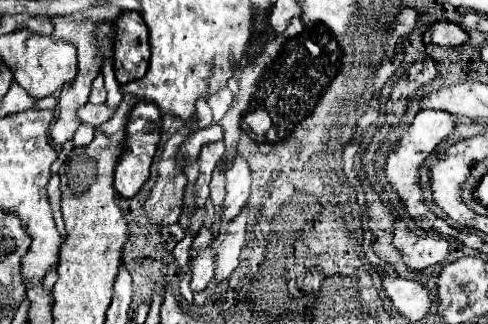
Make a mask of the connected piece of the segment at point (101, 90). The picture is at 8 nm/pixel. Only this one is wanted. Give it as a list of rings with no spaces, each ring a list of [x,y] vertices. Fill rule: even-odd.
[[[98,75],[98,77],[94,79],[94,83],[92,83],[92,93],[90,93],[90,99],[88,99],[88,101],[94,103],[94,105],[106,103],[106,87],[104,87],[102,75]]]

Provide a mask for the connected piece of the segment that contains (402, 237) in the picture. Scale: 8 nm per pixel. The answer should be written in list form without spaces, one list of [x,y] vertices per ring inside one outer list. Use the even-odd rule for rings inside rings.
[[[404,225],[396,227],[394,247],[400,251],[402,261],[412,271],[422,271],[434,263],[442,263],[450,255],[450,243],[444,237],[418,237]]]

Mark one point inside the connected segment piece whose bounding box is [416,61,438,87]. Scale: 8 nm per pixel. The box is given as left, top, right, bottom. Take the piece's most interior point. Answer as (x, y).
(428, 72)

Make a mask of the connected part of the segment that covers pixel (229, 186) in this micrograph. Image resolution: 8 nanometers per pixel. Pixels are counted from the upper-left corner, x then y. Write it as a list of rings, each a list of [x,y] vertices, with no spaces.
[[[236,157],[226,169],[226,197],[220,205],[222,219],[230,221],[242,211],[250,195],[250,183],[252,183],[252,173],[248,169],[248,163],[242,157]]]

